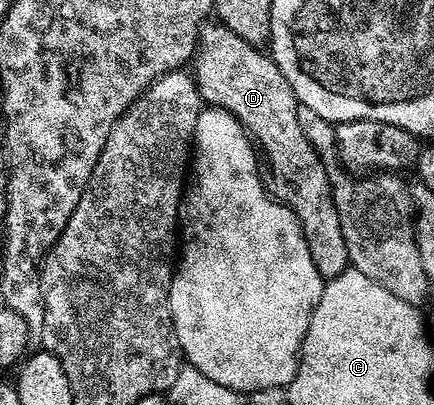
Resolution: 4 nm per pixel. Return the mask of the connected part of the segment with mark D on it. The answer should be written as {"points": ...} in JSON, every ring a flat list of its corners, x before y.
{"points":[[205,22,198,31,198,50,194,55,196,88,201,100,207,106,220,107,231,113,254,140,263,158,264,155,268,158,268,171,266,167,268,193,277,203,283,203,296,214,296,220,302,229,302,237,306,237,306,249,310,249,310,261,314,261,314,269,318,269,319,275,327,281,340,276,350,267,346,237,342,237,342,221,336,208,338,199,336,195,332,196,332,183,328,180,328,171,324,168,323,161,320,160,321,152,306,139,301,126,298,125,295,113,298,100,290,81,286,81,282,69,278,69,271,54,264,52,263,55,260,51,263,50,259,46,242,41,238,33,226,29,223,23]]}

